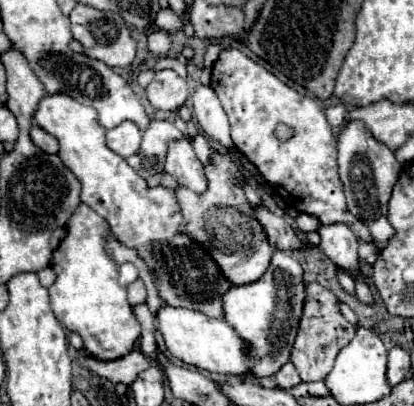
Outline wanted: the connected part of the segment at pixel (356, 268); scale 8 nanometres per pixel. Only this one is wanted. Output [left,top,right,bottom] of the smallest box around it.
[321,225,371,301]

